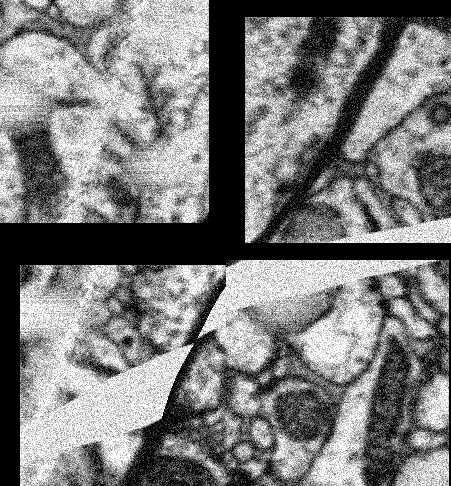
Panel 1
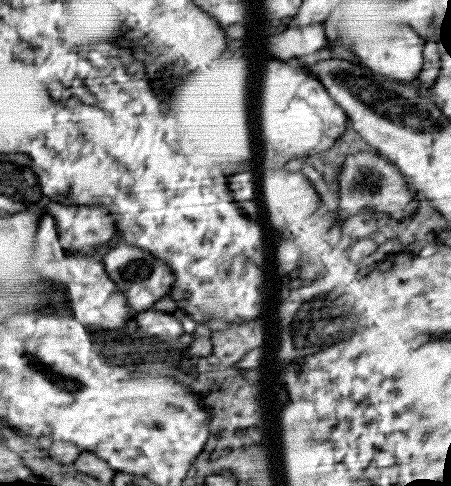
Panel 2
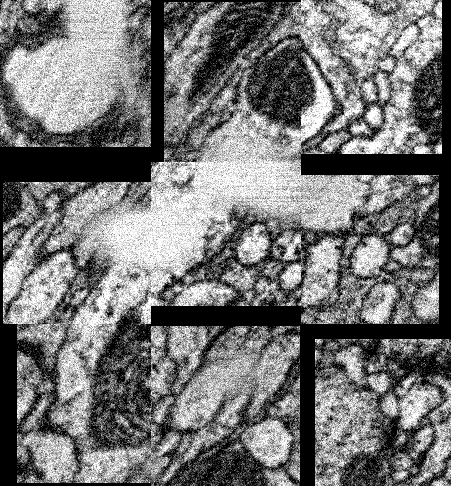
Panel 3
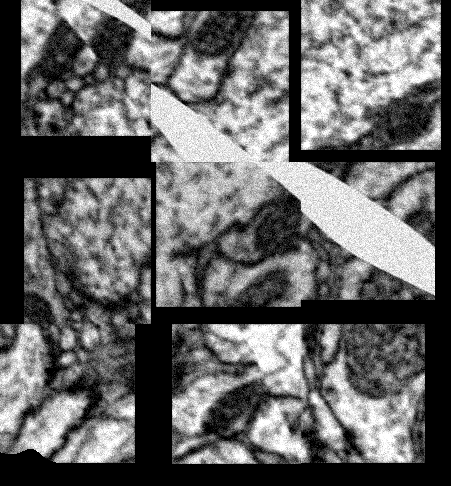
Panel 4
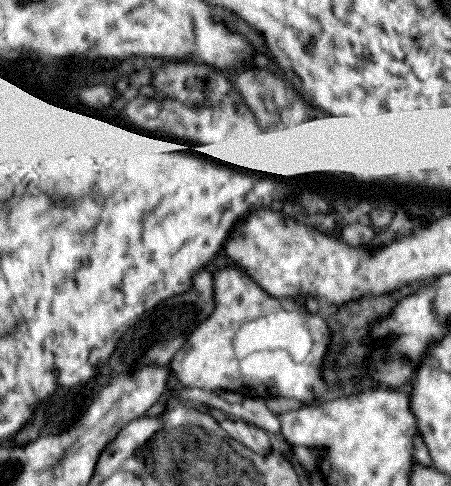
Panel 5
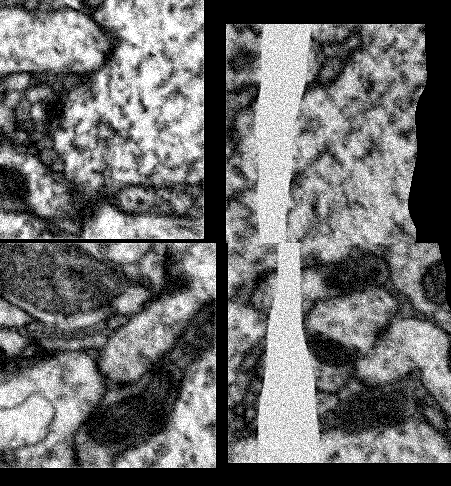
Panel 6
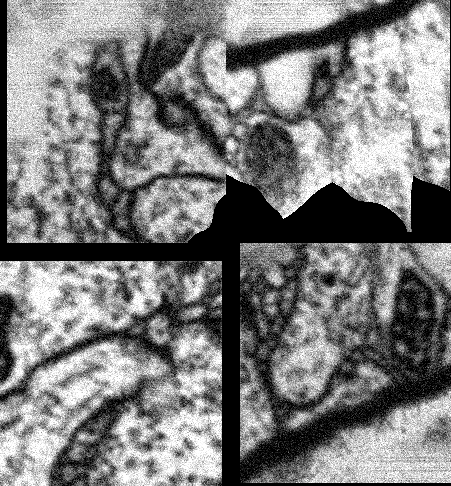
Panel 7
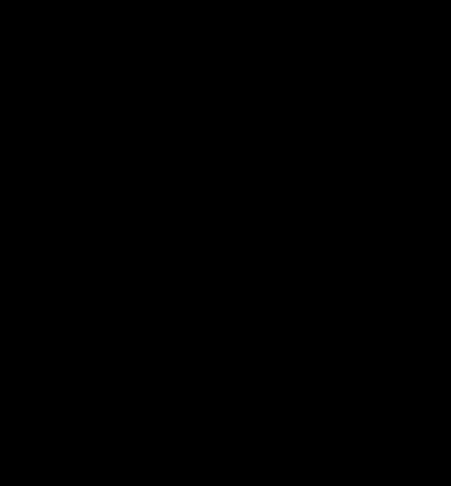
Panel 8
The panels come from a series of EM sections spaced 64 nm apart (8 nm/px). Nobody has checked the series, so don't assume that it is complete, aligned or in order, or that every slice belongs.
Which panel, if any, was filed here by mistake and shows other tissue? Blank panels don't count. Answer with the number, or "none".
3

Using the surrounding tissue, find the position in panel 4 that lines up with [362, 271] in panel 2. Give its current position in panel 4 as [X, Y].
[48, 335]

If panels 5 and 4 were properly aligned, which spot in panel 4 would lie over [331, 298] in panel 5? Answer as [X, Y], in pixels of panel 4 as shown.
[186, 340]

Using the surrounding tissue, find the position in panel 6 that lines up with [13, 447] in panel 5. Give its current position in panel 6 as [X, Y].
[247, 82]

